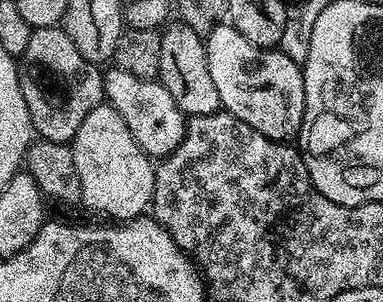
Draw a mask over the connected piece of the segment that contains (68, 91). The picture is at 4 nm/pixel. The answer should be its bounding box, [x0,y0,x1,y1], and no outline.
[18,26,104,144]

